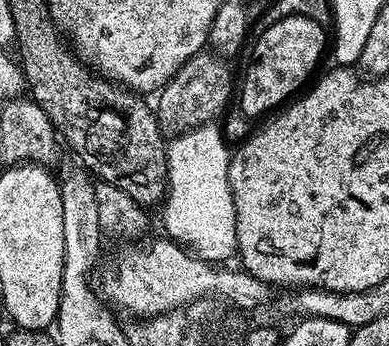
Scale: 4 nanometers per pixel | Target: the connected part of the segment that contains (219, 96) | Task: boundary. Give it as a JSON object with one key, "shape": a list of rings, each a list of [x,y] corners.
{"shape":[[[211,51],[193,55],[172,75],[171,80],[158,90],[159,105],[157,116],[159,128],[167,135],[186,133],[188,129],[196,129],[199,125],[214,122],[215,117],[223,113],[227,104],[232,104],[231,69],[222,56]]]}

